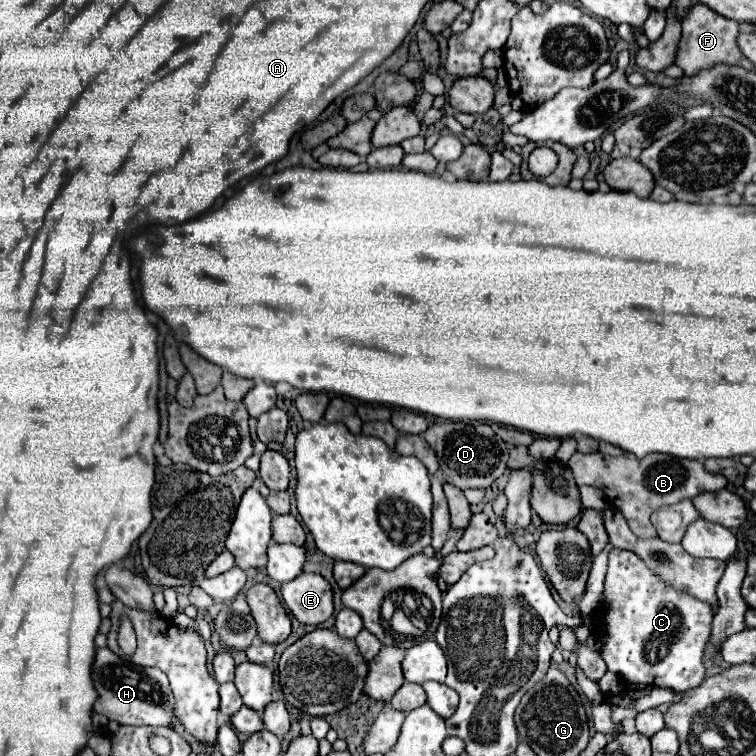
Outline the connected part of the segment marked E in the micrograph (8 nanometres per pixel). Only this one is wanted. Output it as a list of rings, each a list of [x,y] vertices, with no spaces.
[[[299,574],[281,586],[281,598],[289,612],[301,622],[319,626],[333,614],[331,584],[321,574]]]

